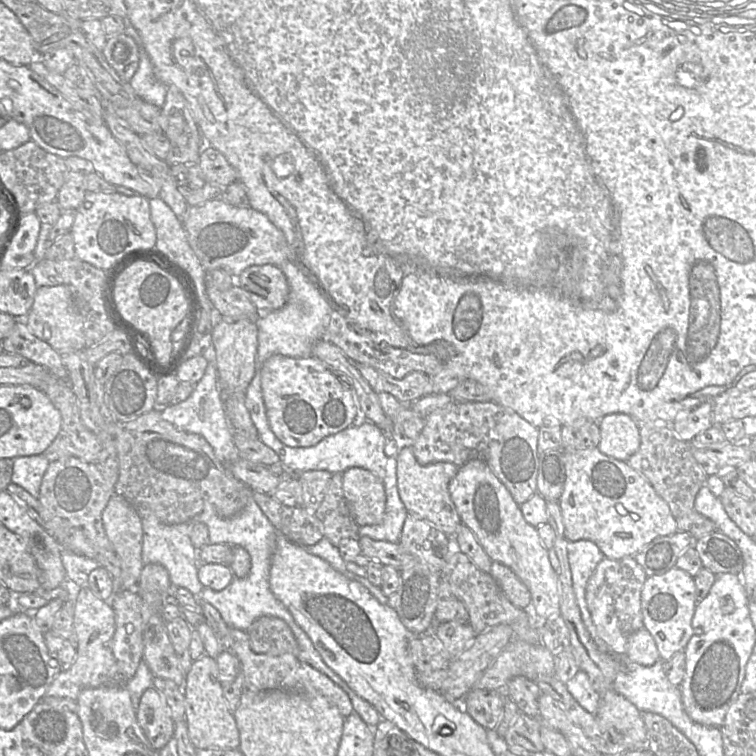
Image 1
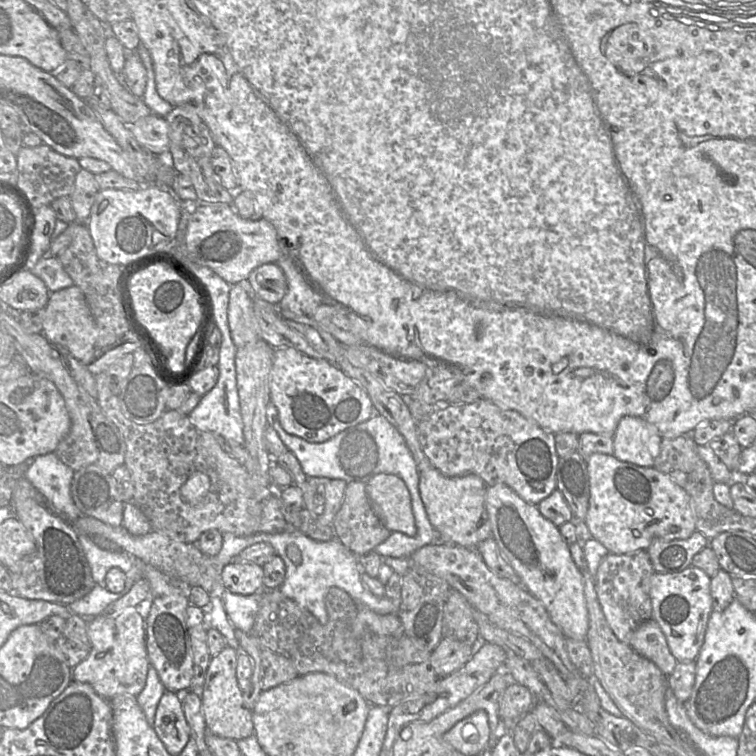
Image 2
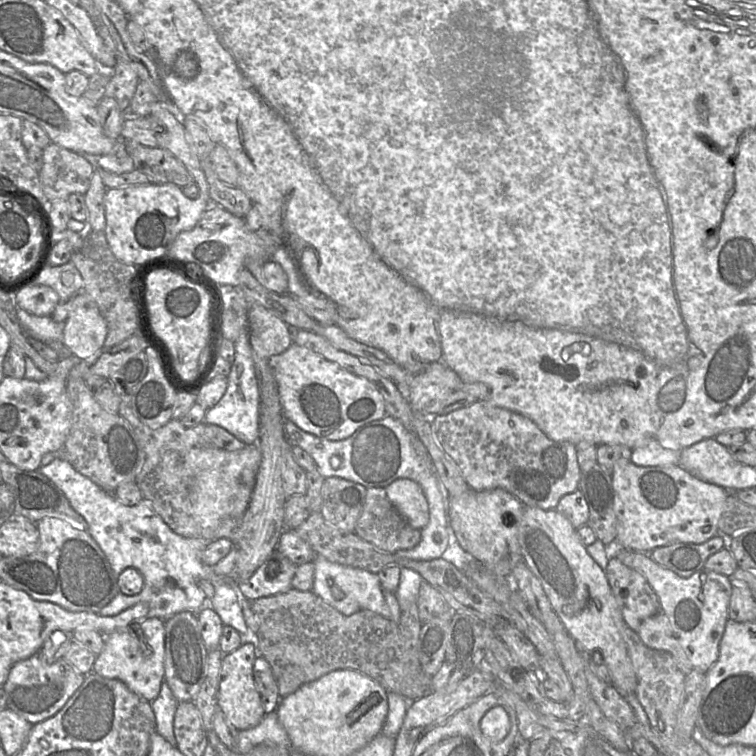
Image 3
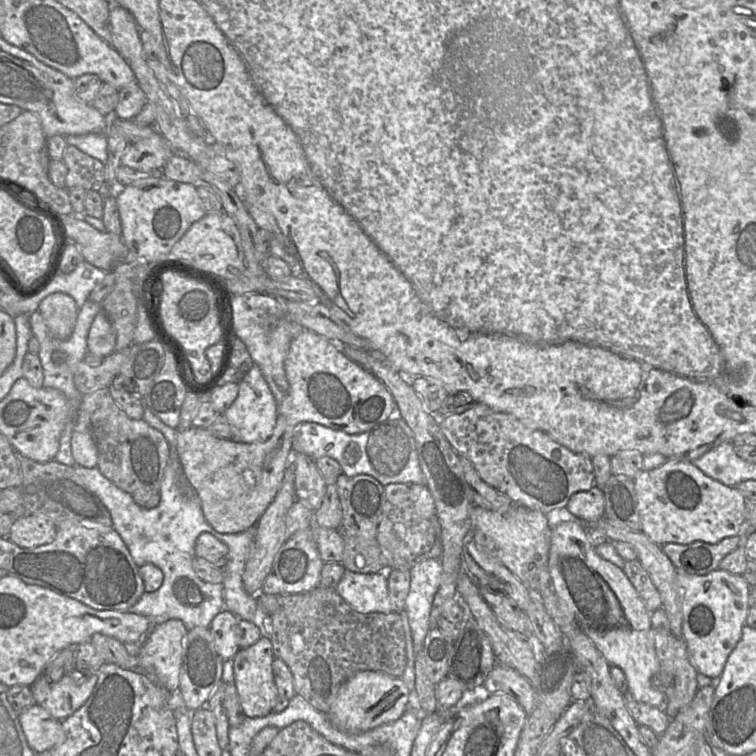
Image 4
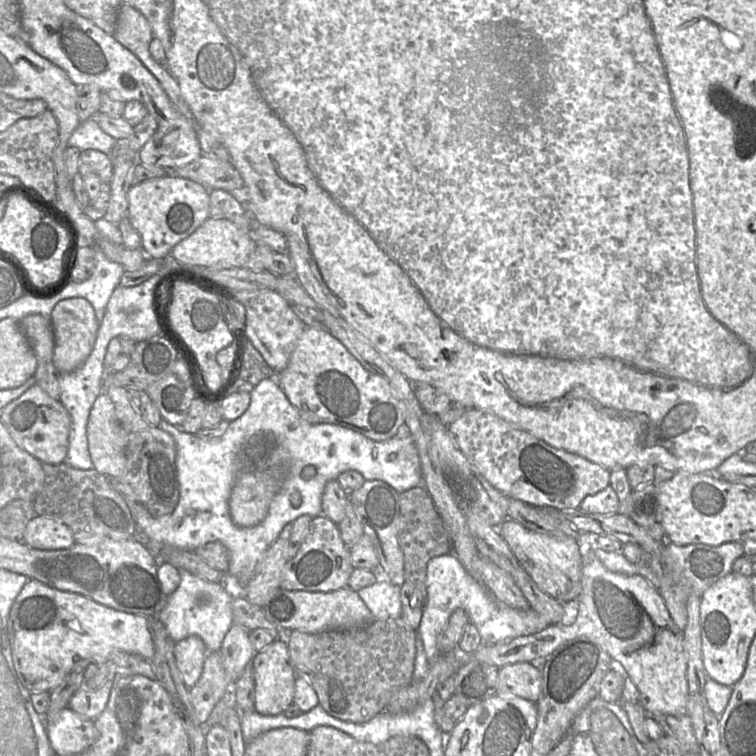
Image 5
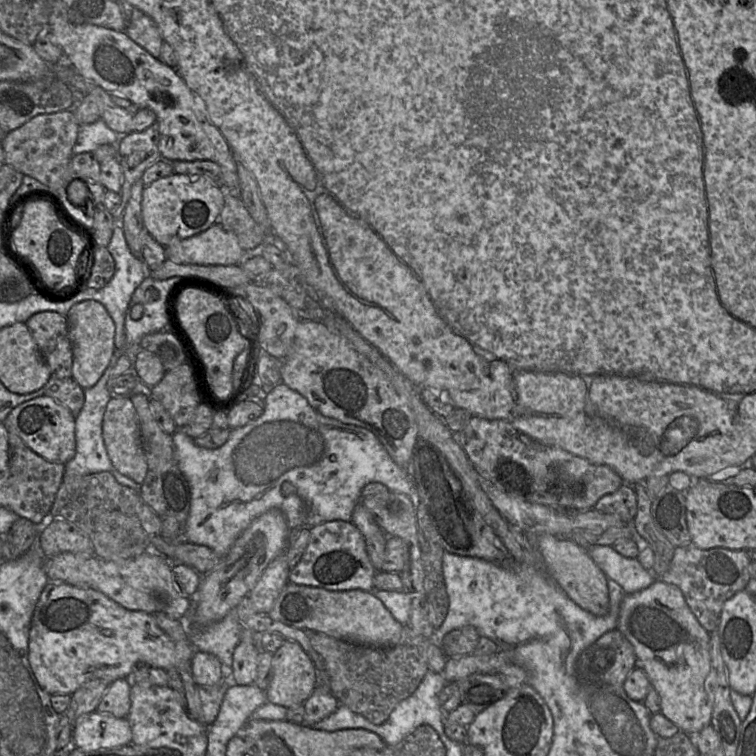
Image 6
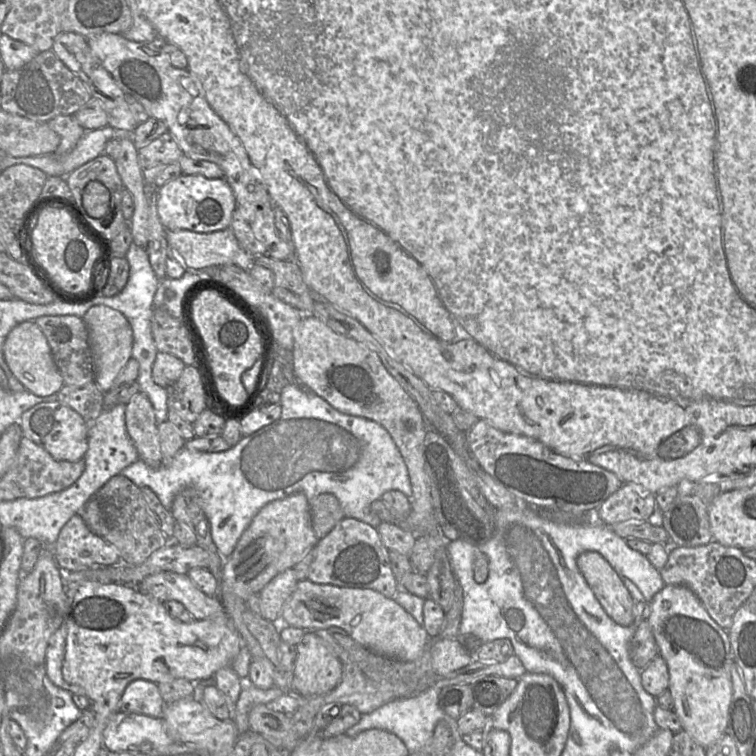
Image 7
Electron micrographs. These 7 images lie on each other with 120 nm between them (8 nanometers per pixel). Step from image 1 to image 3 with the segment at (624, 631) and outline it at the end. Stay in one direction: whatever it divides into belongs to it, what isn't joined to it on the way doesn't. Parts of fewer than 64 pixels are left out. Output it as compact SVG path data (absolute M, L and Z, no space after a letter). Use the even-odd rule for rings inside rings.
M612 556L604 571L630 629L637 631L647 618L660 612L656 593L637 570L625 565L617 556Z

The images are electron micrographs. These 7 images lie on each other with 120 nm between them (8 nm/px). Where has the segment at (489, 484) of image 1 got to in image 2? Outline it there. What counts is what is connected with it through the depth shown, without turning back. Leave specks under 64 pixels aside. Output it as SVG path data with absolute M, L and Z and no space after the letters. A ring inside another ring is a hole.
M503 484L487 487L485 512L491 527L492 539L521 579L522 586L541 602L551 621L561 629L566 638L585 641L589 628L589 615L584 596L584 578L573 561L569 544L561 536L558 527L543 517L536 506L526 503Z

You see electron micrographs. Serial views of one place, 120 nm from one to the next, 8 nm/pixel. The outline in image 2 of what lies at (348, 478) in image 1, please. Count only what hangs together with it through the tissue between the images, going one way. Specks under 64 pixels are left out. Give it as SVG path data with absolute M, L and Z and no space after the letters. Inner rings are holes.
M377 474L365 483L371 506L391 532L416 534L411 495L404 481L392 474Z

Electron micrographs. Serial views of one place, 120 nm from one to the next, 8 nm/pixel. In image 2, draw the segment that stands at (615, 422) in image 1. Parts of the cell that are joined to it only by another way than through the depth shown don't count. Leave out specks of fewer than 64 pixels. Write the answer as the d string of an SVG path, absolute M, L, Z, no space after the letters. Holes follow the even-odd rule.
M624 416L613 433L613 456L638 466L653 467L662 437L654 425L642 418Z

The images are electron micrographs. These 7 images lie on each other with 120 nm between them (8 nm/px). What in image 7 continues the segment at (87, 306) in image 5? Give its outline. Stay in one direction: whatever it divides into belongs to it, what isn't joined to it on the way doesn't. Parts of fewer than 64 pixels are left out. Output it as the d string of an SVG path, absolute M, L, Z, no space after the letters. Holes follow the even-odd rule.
M103 305L92 306L82 319L87 328L94 364L94 384L101 391L106 392L113 386L116 376L132 357L132 330L122 313Z

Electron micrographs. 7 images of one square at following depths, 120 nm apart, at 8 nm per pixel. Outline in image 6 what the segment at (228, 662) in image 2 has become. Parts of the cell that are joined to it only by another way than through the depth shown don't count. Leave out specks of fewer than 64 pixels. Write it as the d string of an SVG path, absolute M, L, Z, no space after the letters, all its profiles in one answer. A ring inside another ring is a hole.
M293 640L285 641L273 653L271 678L265 689L267 703L291 709L303 704L310 697L316 686L318 686L317 670L309 654L299 643Z

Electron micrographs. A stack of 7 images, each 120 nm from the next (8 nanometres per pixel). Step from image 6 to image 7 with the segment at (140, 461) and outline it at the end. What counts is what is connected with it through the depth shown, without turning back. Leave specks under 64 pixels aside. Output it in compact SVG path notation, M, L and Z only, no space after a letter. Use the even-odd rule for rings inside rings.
M137 393L125 405L127 433L139 456L150 467L161 466L161 449L153 406L144 393Z

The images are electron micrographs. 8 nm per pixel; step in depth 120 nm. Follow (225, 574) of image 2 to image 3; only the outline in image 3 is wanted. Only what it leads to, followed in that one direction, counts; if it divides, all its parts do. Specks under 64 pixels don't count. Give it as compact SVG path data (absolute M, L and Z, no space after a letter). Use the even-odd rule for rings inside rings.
M275 551L247 580L236 580L241 596L248 600L288 592L297 566L279 551Z

